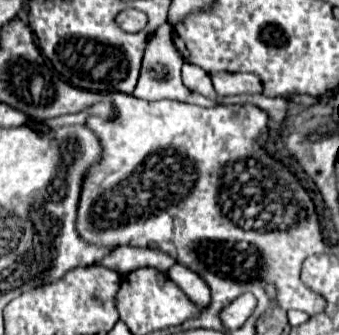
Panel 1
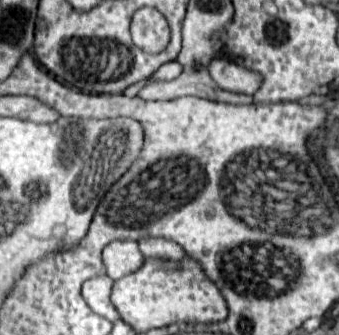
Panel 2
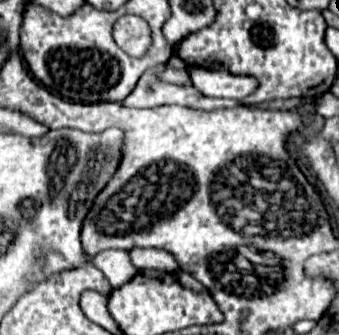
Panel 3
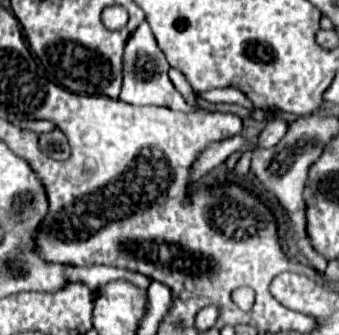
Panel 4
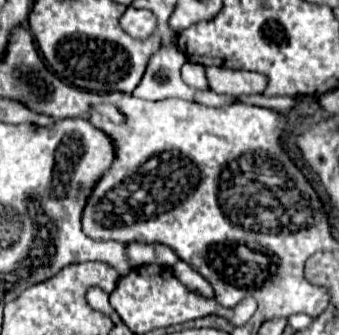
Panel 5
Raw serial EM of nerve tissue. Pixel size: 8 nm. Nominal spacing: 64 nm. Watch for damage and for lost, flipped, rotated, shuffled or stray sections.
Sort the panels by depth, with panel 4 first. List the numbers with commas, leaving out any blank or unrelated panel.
4, 1, 5, 3, 2

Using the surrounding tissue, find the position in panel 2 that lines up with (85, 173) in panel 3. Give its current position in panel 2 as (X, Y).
(93, 163)

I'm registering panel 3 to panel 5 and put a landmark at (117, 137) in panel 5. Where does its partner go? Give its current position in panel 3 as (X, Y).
(108, 146)

